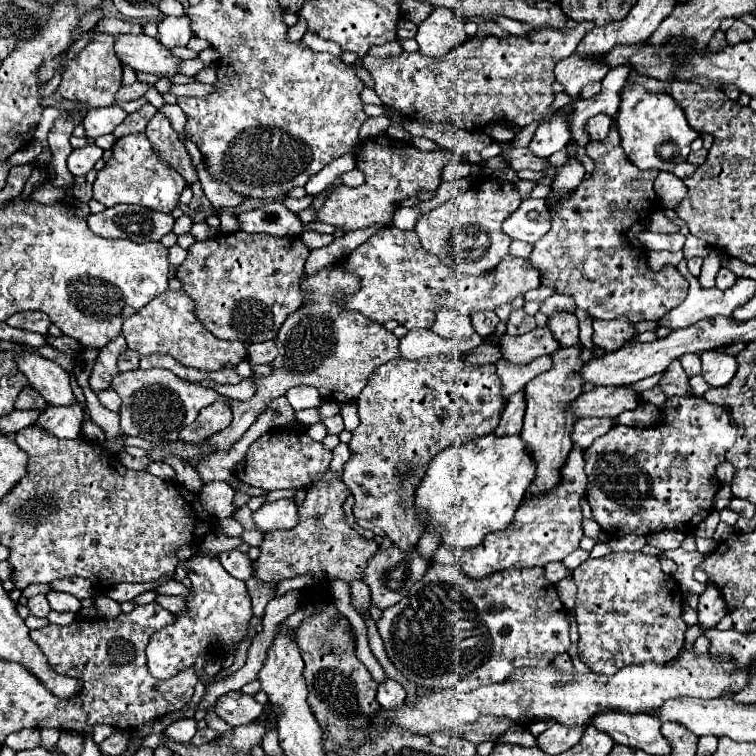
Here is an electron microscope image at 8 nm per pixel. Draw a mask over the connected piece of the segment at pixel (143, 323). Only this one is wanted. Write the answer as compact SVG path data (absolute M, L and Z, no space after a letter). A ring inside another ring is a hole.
M164 291L138 313L128 317L122 325L122 333L130 349L140 355L166 353L172 355L182 365L190 365L198 371L218 371L224 367L234 367L246 359L246 345L240 341L220 341L210 331L202 327L196 319L192 299L182 291Z

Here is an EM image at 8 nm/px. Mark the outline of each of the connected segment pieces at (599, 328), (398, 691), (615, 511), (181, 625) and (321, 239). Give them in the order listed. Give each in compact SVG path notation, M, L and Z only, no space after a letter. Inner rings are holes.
M594 319L592 327L594 327L592 335L594 345L604 347L606 351L616 351L624 347L630 337L634 337L634 327L632 323L628 323L628 319L612 319L612 321Z
M386 679L380 687L378 687L378 695L376 695L376 701L380 703L382 709L386 711L394 711L398 707L404 705L404 699L406 699L406 691L400 683L392 681L392 679Z
M668 397L664 409L660 409L660 421L652 427L624 427L614 425L606 435L596 439L586 451L586 477L588 477L588 503L592 507L592 519L604 529L606 535L648 535L654 531L680 531L690 533L700 521L708 517L714 507L714 495L718 491L716 465L724 461L724 453L736 443L736 429L730 423L726 411L706 401L704 397ZM634 493L650 493L644 501L632 501Z
M194 555L182 565L192 581L192 593L186 597L188 611L176 615L176 621L172 625L156 631L146 647L148 669L158 679L168 679L184 667L194 665L198 653L210 653L212 649L216 651L230 641L242 641L248 621L252 617L246 583L228 575L218 557Z
M304 231L300 235L302 243L308 243L310 249L316 249L316 247L326 247L334 241L334 235L324 235L324 233L318 233L318 231Z

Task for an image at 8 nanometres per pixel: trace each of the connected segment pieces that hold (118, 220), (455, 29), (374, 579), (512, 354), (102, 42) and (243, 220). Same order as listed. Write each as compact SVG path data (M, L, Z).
M114 205L102 213L88 215L90 229L100 237L122 237L134 243L160 241L172 231L174 217L142 205Z
M436 7L430 17L418 25L416 33L420 51L428 57L442 57L466 39L468 35L464 33L462 21L458 21L454 11L448 11L446 7Z
M390 547L388 551L378 551L368 567L366 567L366 573L364 573L364 583L370 587L370 597L372 597L372 605L378 607L378 609L386 609L390 605L396 605L404 595L408 595L410 587L420 581L428 569L428 561L422 559L416 551L416 547L412 547L412 551L406 551L406 553L400 553L398 547Z
M536 327L524 335L502 335L498 347L504 361L514 365L526 365L540 355L554 353L560 345L556 343L548 327Z
M94 35L92 43L84 47L64 69L62 83L58 85L58 93L64 99L80 99L88 105L88 109L94 107L108 107L114 103L114 95L122 85L122 63L116 59L114 53L114 37L112 35Z
M272 201L254 211L240 213L238 221L240 221L240 229L246 233L298 237L304 231L302 221L292 211L288 211L282 201Z

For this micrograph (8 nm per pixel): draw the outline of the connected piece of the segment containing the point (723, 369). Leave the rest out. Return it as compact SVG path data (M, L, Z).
M704 351L702 355L702 377L712 387L726 387L736 375L736 358L720 355L714 351Z

